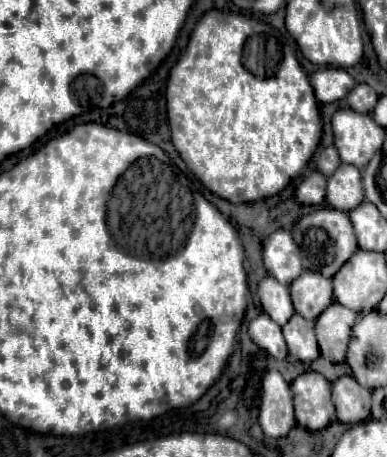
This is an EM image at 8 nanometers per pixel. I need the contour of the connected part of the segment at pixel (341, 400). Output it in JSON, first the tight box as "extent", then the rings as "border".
{"extent":[332,377,370,423],"border":[[[340,377],[332,383],[332,401],[336,407],[336,417],[340,423],[360,423],[370,417],[370,391],[356,383],[354,377]]]}

